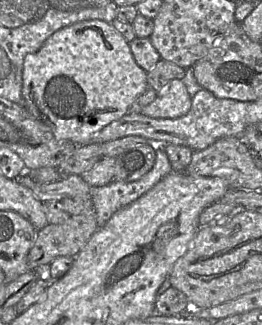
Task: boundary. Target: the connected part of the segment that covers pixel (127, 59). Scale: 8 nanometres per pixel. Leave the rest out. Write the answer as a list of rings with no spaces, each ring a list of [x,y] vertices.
[[[90,20],[76,23],[55,32],[45,41],[45,43],[36,53],[27,54],[25,56],[23,62],[22,79],[22,99],[23,105],[27,111],[37,120],[47,124],[52,129],[52,133],[56,138],[67,139],[79,146],[90,144],[90,140],[96,133],[101,131],[113,121],[119,120],[124,115],[129,113],[132,104],[145,92],[146,88],[148,87],[147,72],[137,64],[131,52],[130,43],[112,26],[111,23],[101,20]]]

